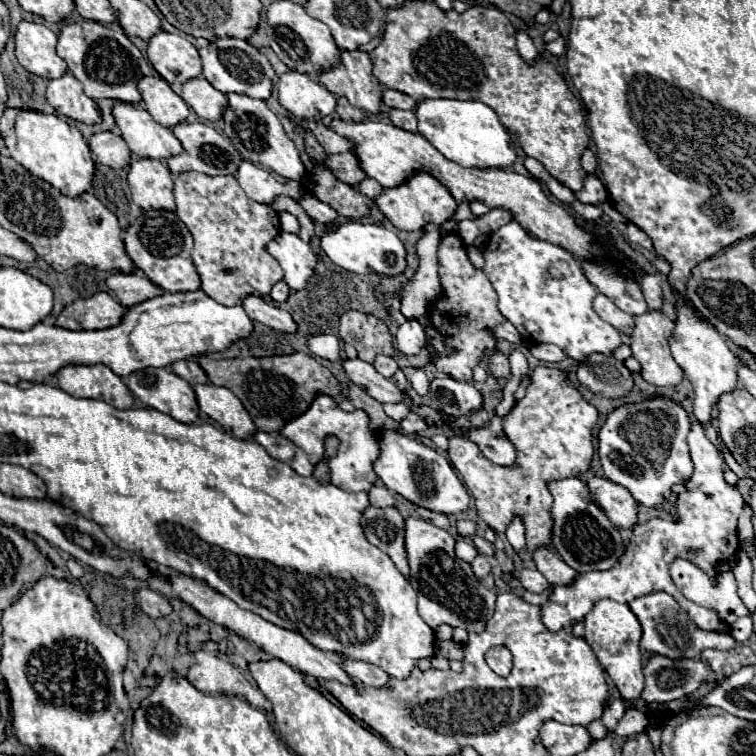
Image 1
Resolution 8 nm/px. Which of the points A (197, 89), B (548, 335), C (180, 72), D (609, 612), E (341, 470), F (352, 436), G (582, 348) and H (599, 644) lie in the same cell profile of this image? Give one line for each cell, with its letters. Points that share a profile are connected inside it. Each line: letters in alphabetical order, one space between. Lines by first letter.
A
B G
C
D H
E F

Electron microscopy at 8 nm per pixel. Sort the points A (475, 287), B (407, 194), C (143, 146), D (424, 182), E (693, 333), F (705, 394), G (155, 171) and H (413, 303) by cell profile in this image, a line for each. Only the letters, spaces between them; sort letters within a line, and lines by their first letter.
A
B D
C
E F
G
H

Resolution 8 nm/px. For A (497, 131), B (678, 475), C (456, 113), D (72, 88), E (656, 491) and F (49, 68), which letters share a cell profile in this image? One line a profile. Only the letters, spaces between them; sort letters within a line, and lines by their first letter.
A C
B E
D
F

